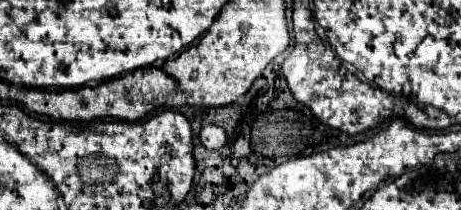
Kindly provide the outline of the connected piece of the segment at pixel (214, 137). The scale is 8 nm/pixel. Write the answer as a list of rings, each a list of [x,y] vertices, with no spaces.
[[[202,125],[200,129],[200,141],[206,149],[218,151],[226,143],[226,133],[218,125]]]

